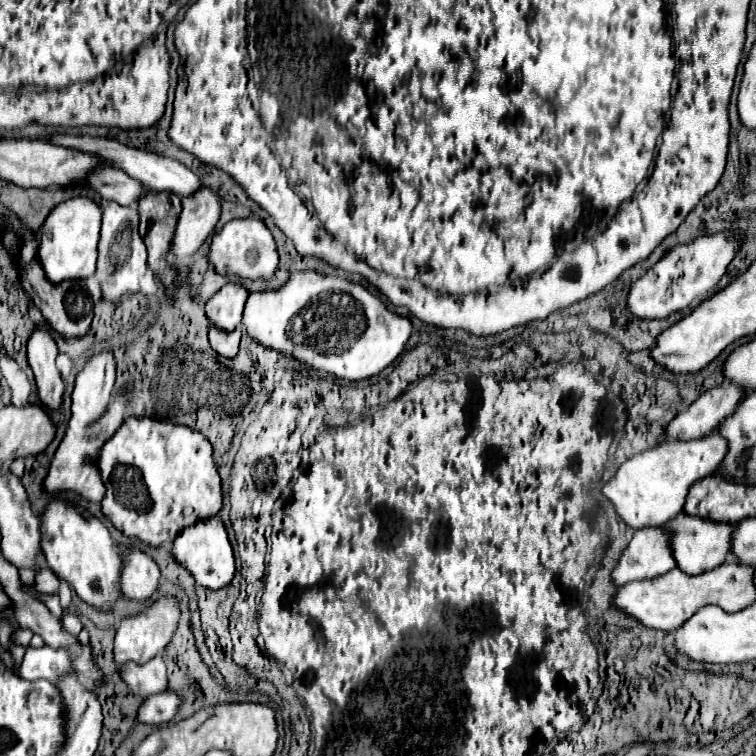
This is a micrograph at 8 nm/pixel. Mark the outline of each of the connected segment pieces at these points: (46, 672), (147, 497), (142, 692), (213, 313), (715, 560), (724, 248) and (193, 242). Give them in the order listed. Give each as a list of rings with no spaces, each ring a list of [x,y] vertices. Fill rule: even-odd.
[[[28,647],[18,675],[24,677],[26,681],[46,679],[58,687],[60,677],[72,675],[72,673],[74,673],[72,661],[68,661],[68,653],[64,653],[64,649],[48,649],[48,647],[32,649],[32,647]]]
[[[128,417],[124,425],[110,437],[100,449],[98,471],[106,485],[106,495],[102,501],[102,513],[112,521],[112,525],[126,537],[136,537],[142,543],[158,547],[162,543],[172,543],[180,529],[214,517],[222,509],[222,487],[216,463],[212,459],[210,441],[184,425],[172,425],[162,421],[152,421],[148,417]],[[190,507],[192,517],[184,517],[184,509]]]
[[[154,657],[146,665],[124,665],[122,679],[130,687],[130,691],[140,697],[150,697],[156,693],[164,693],[168,689],[166,665],[162,657]]]
[[[228,283],[220,291],[216,291],[206,303],[206,317],[212,323],[212,327],[234,331],[242,321],[246,299],[248,291],[238,283]]]
[[[680,513],[664,525],[664,531],[670,535],[670,547],[676,561],[676,567],[688,575],[698,575],[722,565],[730,555],[730,537],[734,533],[732,525],[716,525],[712,521],[700,521],[700,517],[688,517]]]
[[[716,233],[670,249],[654,267],[630,285],[626,297],[628,313],[638,319],[666,319],[668,315],[690,307],[692,301],[708,295],[718,285],[728,263],[740,249],[740,239],[742,237],[736,237],[736,233]]]
[[[202,187],[192,197],[182,199],[182,213],[178,217],[176,233],[172,237],[170,255],[178,261],[194,255],[206,237],[212,233],[220,219],[218,195],[208,187]]]

